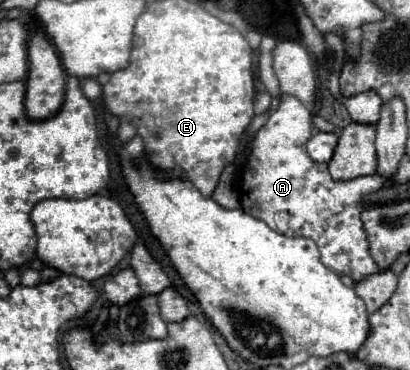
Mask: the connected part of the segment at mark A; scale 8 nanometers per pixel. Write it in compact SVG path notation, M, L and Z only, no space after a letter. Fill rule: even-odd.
M264 35L260 43L260 79L272 97L282 97L282 103L254 137L252 153L246 161L240 185L242 209L266 221L274 231L278 229L284 235L302 235L312 239L318 245L326 267L336 275L350 275L354 281L362 281L380 271L368 251L368 237L360 219L364 209L362 199L368 193L378 191L384 179L380 175L370 175L352 181L334 181L326 163L310 159L306 143L312 135L312 115L304 103L298 103L298 99L280 91L278 79L272 71L274 47L276 39ZM280 219L282 225L278 223Z

